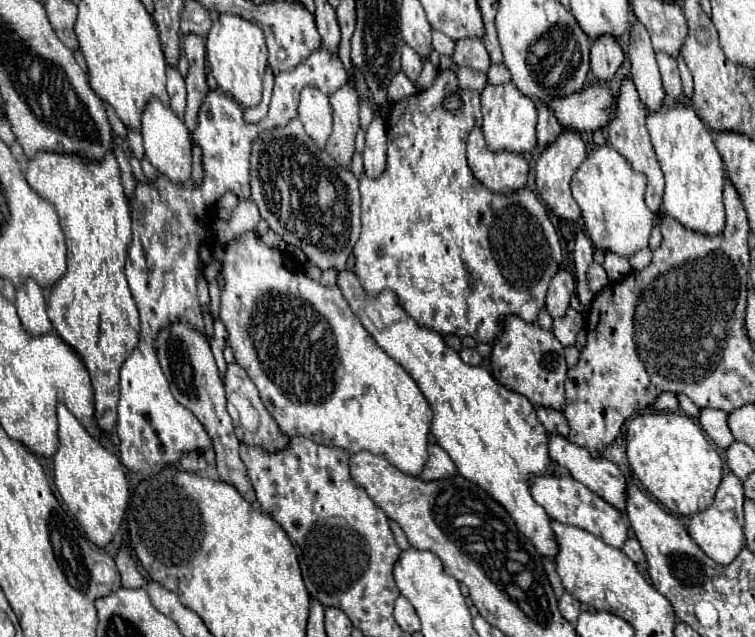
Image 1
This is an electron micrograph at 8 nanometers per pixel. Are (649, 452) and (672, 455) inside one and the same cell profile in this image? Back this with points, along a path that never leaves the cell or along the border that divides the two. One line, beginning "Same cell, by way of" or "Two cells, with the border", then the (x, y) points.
Same cell, by way of (656, 448), (669, 441)

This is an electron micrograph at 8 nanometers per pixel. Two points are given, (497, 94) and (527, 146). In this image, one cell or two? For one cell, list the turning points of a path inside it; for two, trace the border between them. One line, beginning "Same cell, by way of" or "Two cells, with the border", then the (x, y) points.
Same cell, by way of (512, 125), (526, 136)

